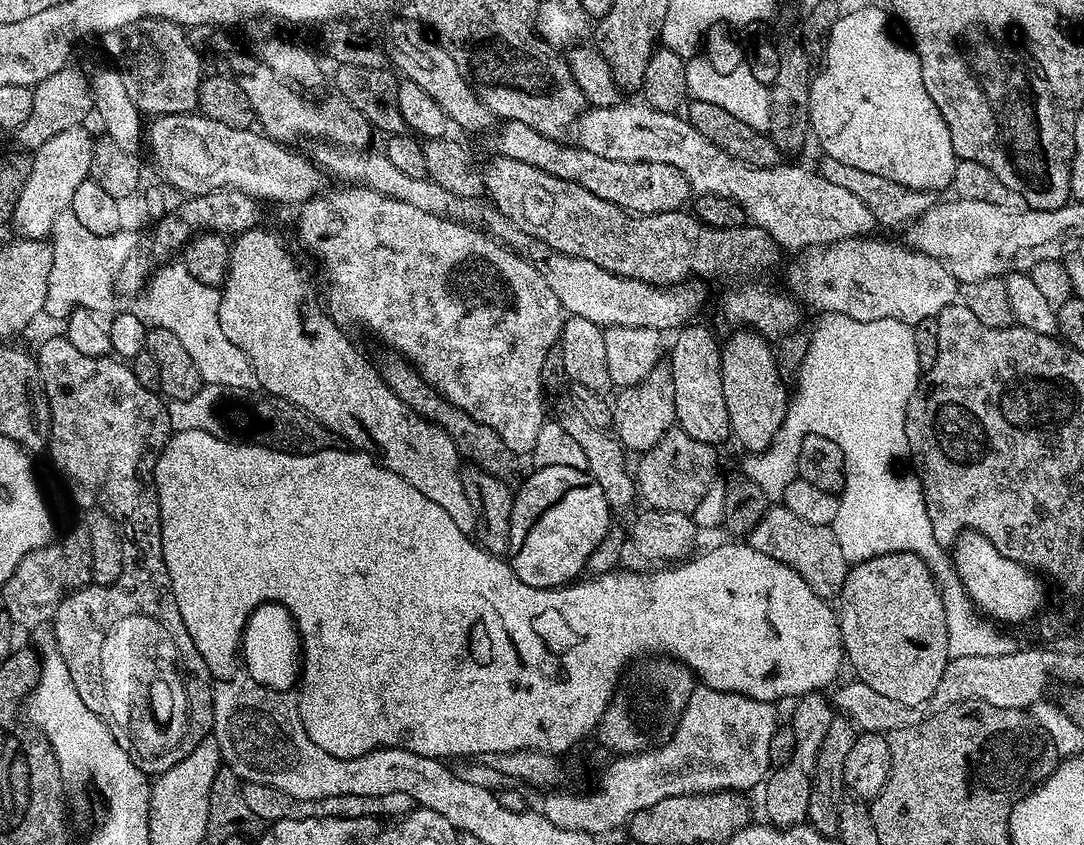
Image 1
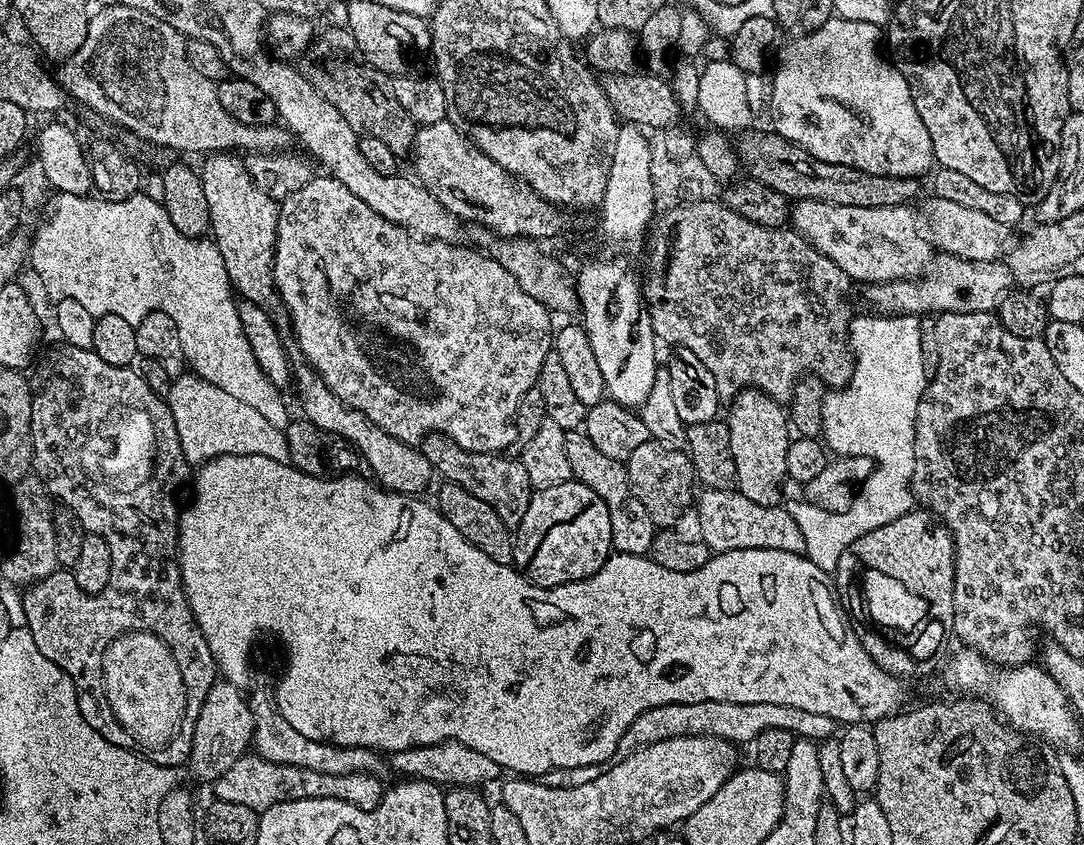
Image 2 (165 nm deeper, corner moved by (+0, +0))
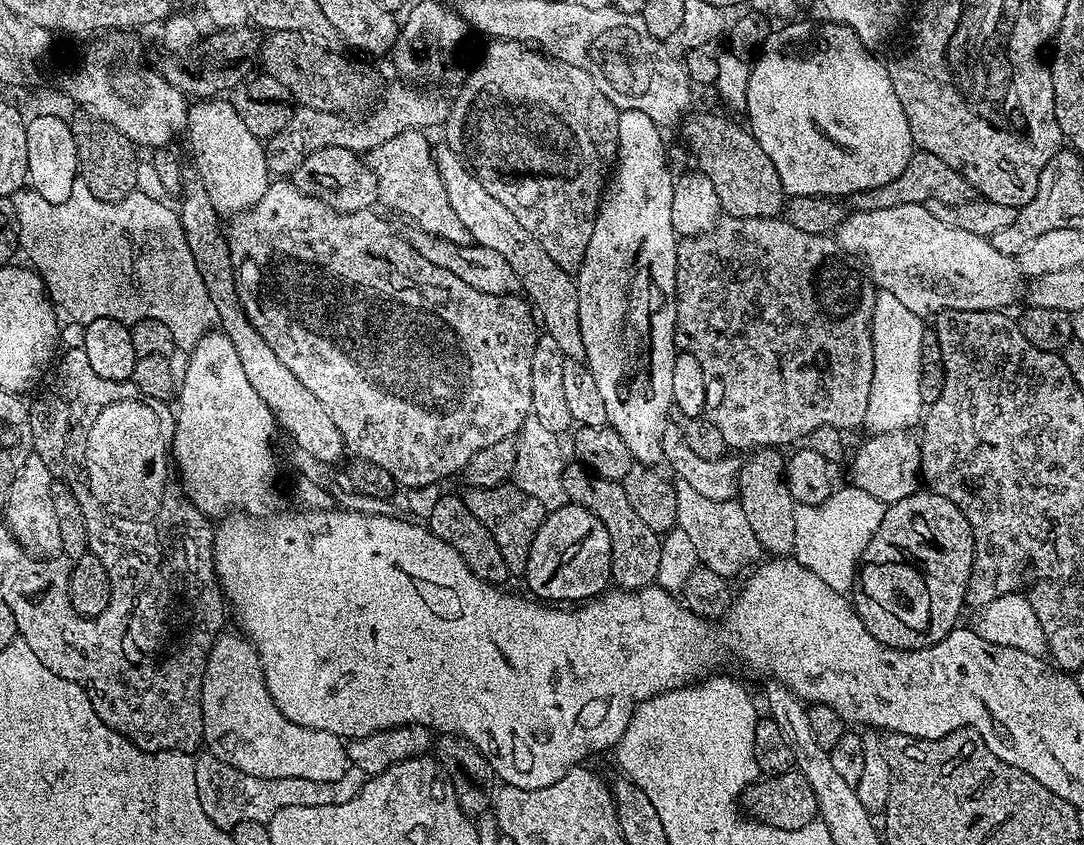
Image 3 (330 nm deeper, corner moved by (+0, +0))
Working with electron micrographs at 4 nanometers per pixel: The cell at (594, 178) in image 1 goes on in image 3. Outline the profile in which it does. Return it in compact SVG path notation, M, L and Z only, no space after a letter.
M410 128L365 155L366 165L376 176L378 202L410 218L419 231L427 232L429 236L449 240L451 244L467 244L470 240L468 231L462 222L458 222L458 214L454 214L454 208L446 198L433 145L428 145L424 136L427 135L423 131Z

